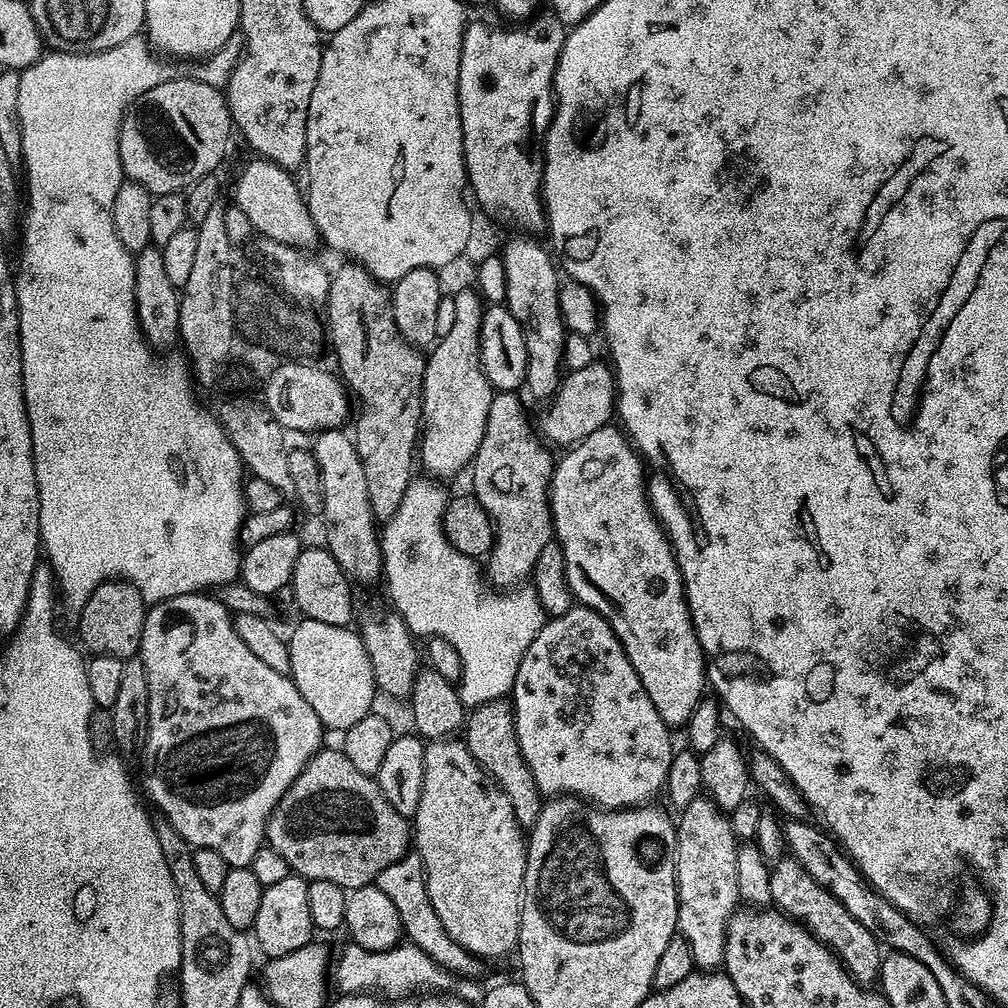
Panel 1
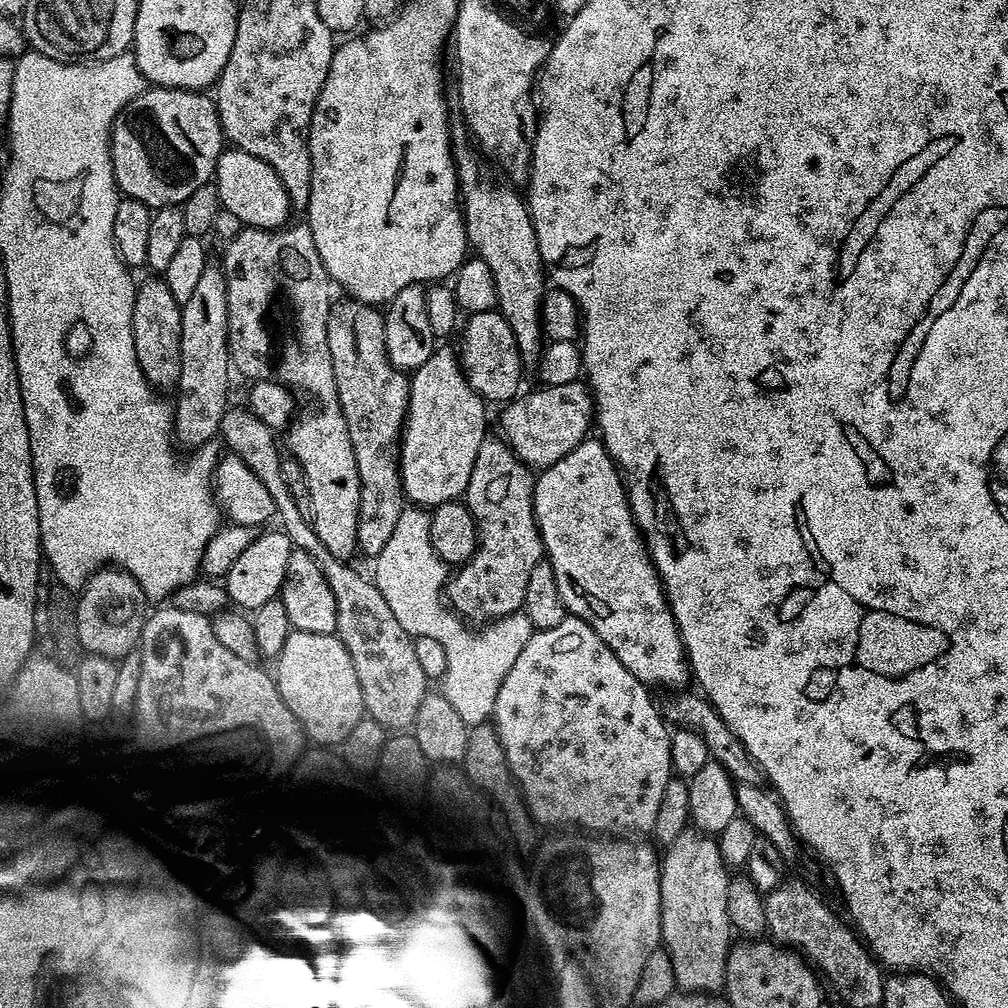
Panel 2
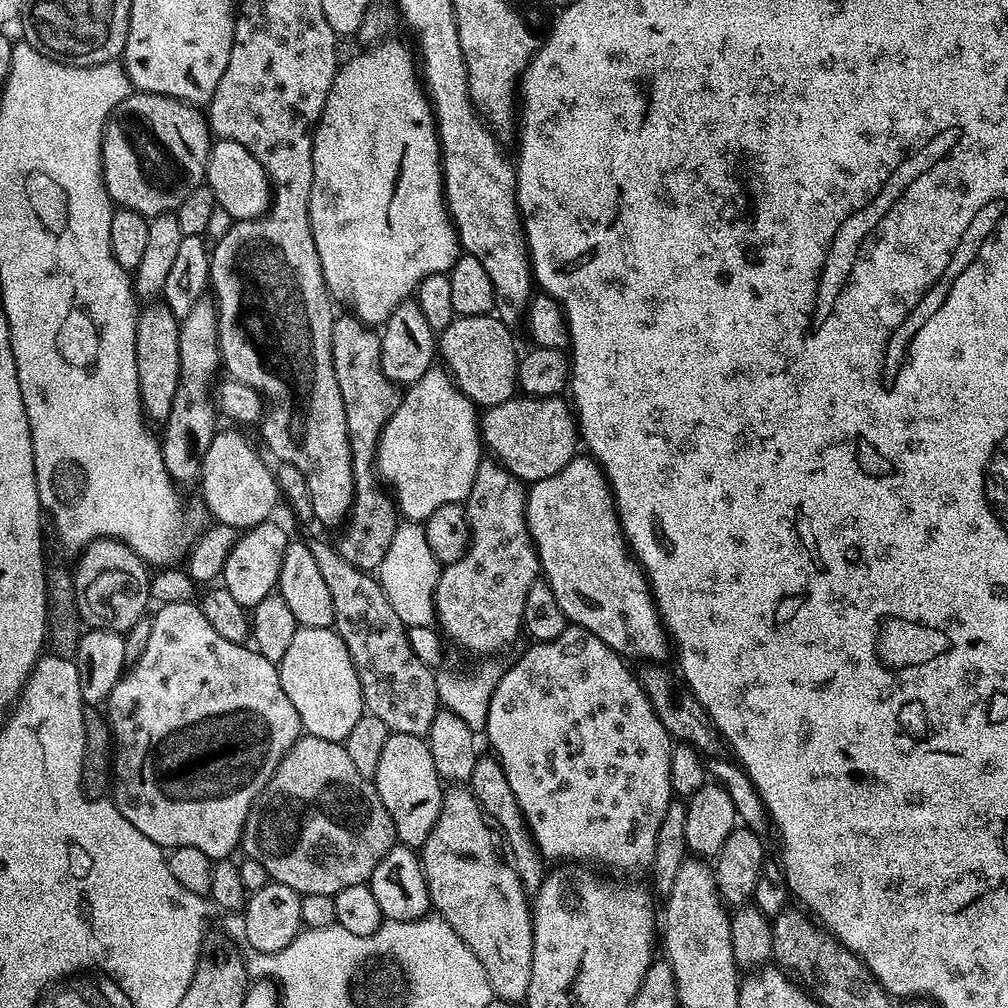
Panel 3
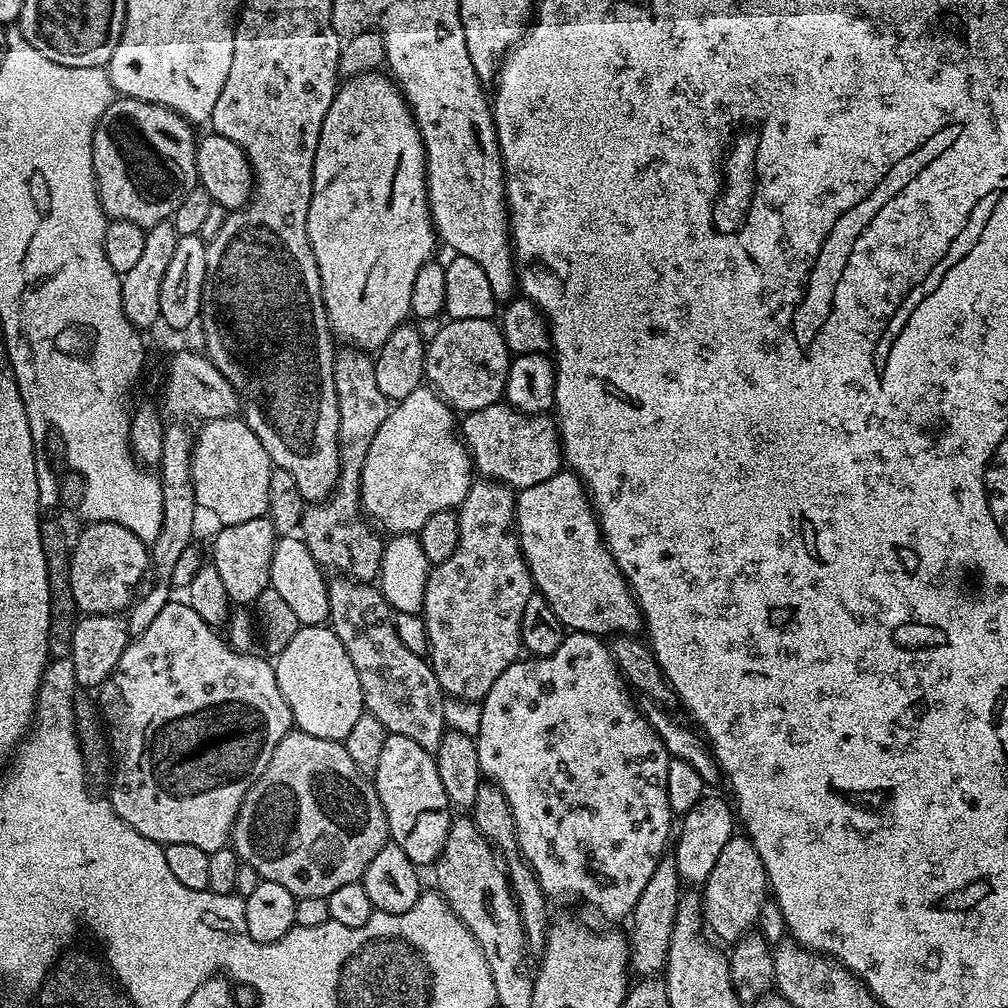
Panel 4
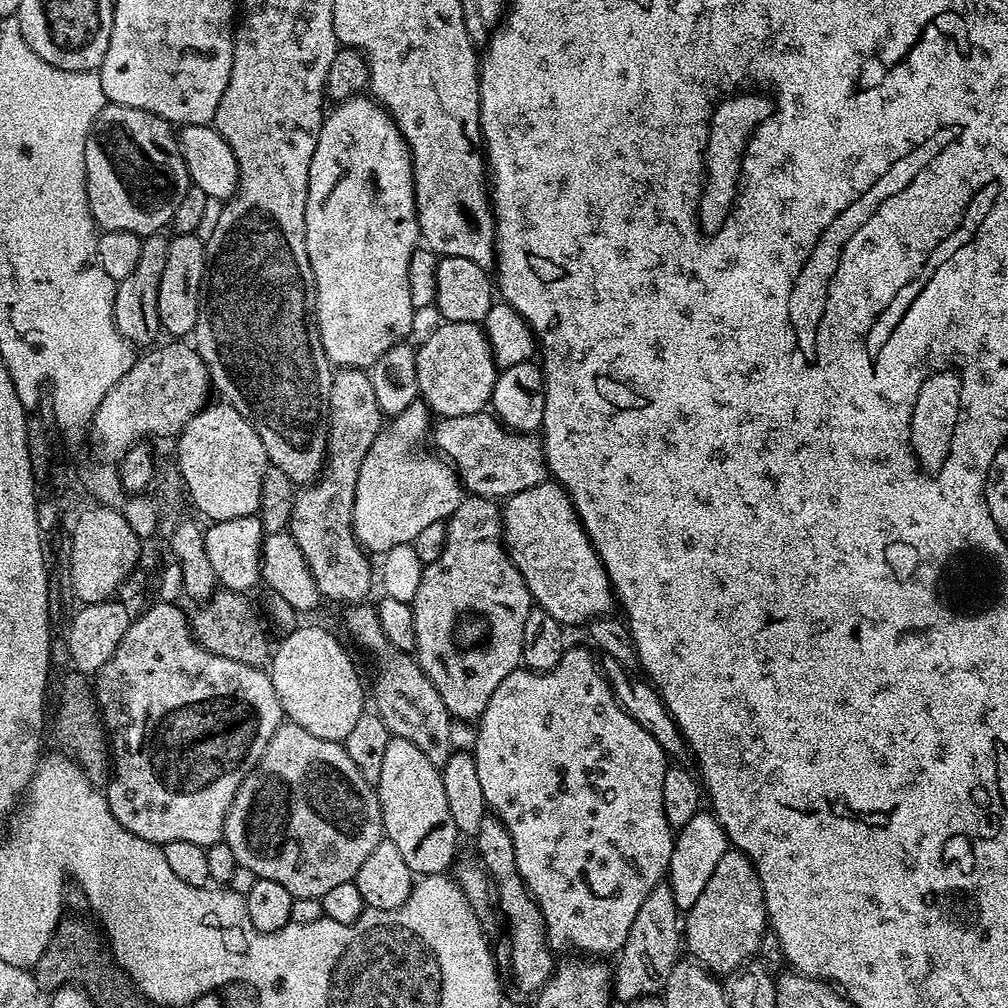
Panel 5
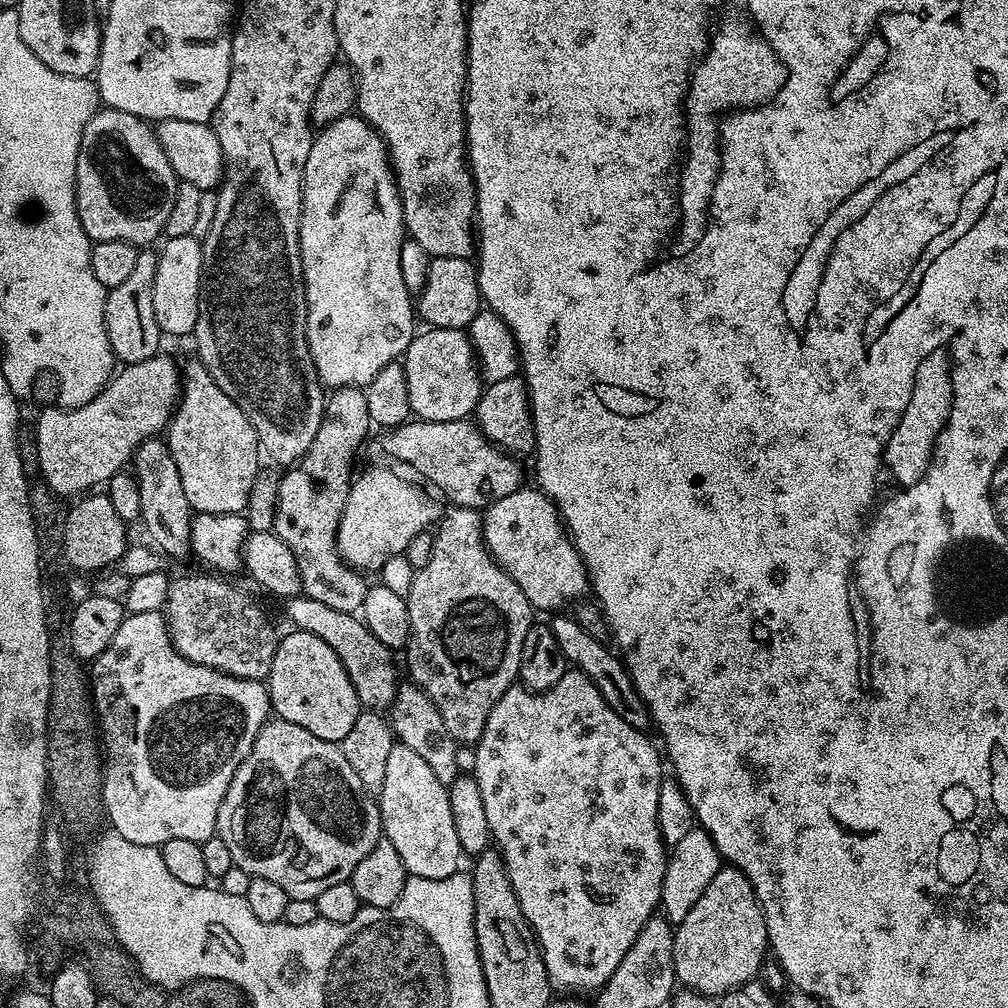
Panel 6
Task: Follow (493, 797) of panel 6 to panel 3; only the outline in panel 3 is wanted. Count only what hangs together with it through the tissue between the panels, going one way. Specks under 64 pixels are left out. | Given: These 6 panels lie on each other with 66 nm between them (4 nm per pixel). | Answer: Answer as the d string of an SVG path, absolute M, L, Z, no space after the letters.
M569 626L550 642L536 642L528 648L512 665L505 667L500 673L500 681L490 698L488 711L488 744L499 760L506 774L506 782L510 782L510 790L514 790L514 798L522 810L524 820L536 840L541 856L548 862L583 862L588 866L601 864L604 868L613 868L616 872L636 872L639 868L647 869L655 856L655 843L658 839L659 826L666 818L667 808L674 801L674 793L670 786L670 754L674 741L668 735L666 726L658 722L658 714L650 706L642 686L636 680L636 673L627 668L625 657L615 652L602 638L590 634L590 630L579 626Z

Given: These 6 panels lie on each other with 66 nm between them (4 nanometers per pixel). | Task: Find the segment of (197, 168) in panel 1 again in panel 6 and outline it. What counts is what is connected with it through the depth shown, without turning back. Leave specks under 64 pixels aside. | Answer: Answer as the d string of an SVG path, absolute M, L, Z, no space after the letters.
M101 107L90 122L86 122L76 163L76 213L89 240L151 245L148 243L164 231L170 206L174 206L177 183L174 166L170 166L170 158L166 158L156 137L156 129L149 121L122 110Z

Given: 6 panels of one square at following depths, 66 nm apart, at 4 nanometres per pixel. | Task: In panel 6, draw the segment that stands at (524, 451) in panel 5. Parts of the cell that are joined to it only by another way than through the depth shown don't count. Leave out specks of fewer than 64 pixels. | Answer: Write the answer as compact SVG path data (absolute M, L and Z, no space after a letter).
M413 419L385 431L383 436L380 448L386 455L409 464L418 475L425 476L455 507L483 510L522 486L521 461L488 440L471 419L454 422Z

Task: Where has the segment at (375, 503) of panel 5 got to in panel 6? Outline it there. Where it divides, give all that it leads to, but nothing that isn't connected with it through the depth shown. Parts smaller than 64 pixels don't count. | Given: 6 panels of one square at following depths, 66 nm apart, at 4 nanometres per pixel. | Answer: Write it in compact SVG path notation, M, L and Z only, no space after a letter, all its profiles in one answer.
M368 468L353 479L352 489L346 498L344 513L336 531L340 557L361 573L379 573L390 558L405 555L410 540L420 532L431 529L441 515L442 508L418 485L403 480L388 468Z

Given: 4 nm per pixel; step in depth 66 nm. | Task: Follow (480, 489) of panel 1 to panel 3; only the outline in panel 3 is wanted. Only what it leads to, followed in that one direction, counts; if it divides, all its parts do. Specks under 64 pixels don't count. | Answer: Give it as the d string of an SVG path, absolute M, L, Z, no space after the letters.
M481 459L478 474L474 474L474 486L470 486L470 494L466 501L471 536L468 549L464 557L453 564L441 567L434 594L435 623L439 631L451 643L453 640L464 652L500 654L496 652L502 651L507 644L514 643L516 634L518 636L521 633L524 623L522 610L526 610L526 594L541 575L540 559L526 522L527 505L528 493L525 481L518 479L513 472L507 472L503 464L495 459Z

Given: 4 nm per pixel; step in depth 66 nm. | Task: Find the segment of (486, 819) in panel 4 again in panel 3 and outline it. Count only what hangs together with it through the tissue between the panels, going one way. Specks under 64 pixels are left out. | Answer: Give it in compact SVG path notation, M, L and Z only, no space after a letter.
M484 754L484 755L481 755L479 757L477 764L474 766L474 772L472 774L470 774L470 778L468 779L468 781L466 783L467 787L474 794L474 798L476 799L476 801L478 803L480 803L480 809L483 810L485 817L487 817L487 819L489 821L491 821L491 823L493 825L495 825L495 827L498 829L498 832L499 832L498 827L500 827L501 833L499 832L499 835L502 837L502 840L503 840L502 835L504 835L504 840L505 840L506 843L508 843L508 852L509 853L507 852L507 855L510 857L510 863L511 863L512 867L516 869L516 873L518 874L518 878L520 879L520 885L524 887L525 893L535 894L535 892L537 892L538 889L540 889L540 887L542 886L542 882L544 881L544 878L545 878L545 875L546 875L546 861L545 861L544 857L541 856L540 851L538 850L538 846L536 845L536 840L532 836L532 832L528 828L528 823L526 823L525 820L524 820L524 815L522 814L522 810L520 809L520 807L518 806L518 802L514 798L514 790L510 790L510 782L506 782L506 774L502 770L502 766L500 765L499 760L496 759L495 755L492 755L492 754L487 754L487 755L488 756L485 756L485 754Z

